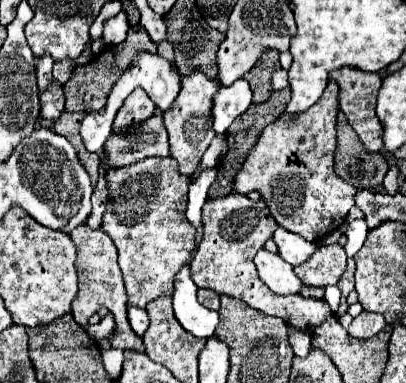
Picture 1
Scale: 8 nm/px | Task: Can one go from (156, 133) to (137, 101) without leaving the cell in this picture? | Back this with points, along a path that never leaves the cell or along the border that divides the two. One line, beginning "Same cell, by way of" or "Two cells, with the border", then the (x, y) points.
Two cells, with the border (113, 133), (123, 134), (131, 127), (144, 124), (146, 120), (152, 119), (152, 116), (155, 116), (158, 110)

